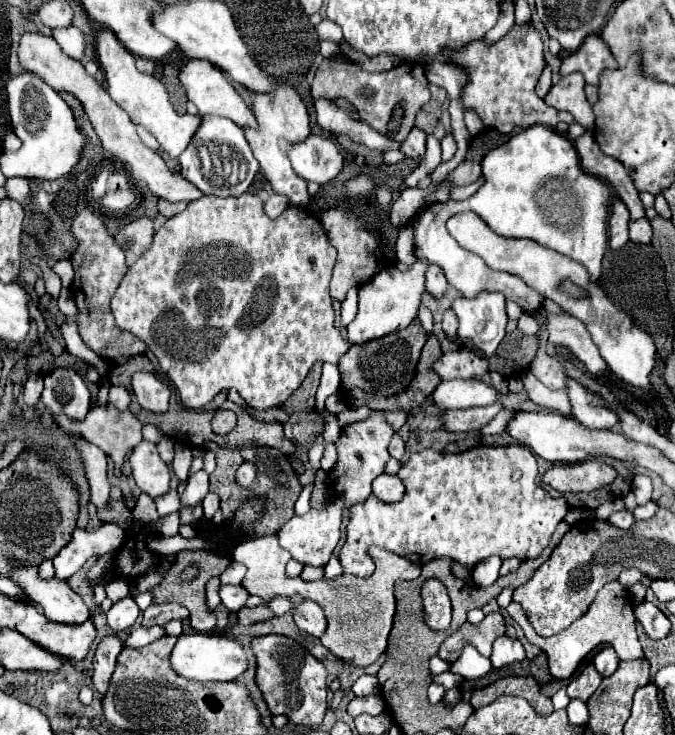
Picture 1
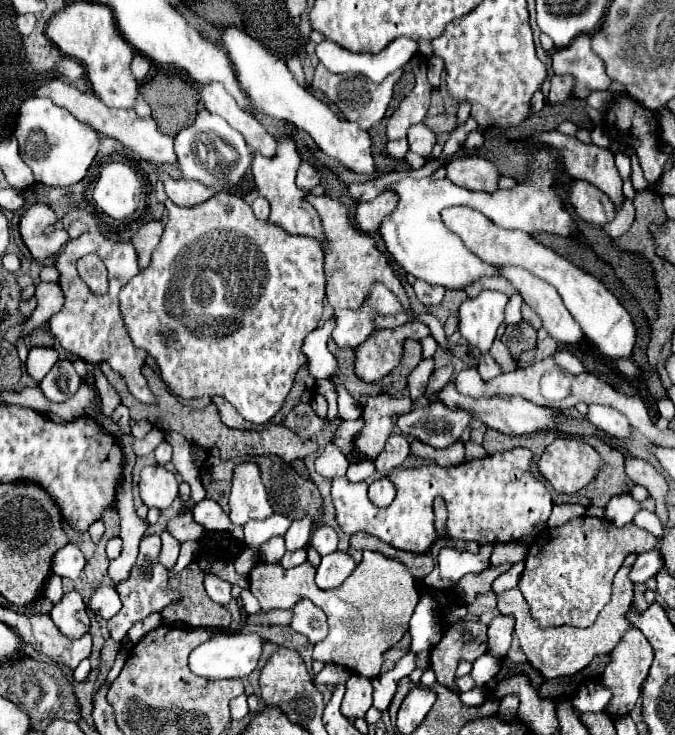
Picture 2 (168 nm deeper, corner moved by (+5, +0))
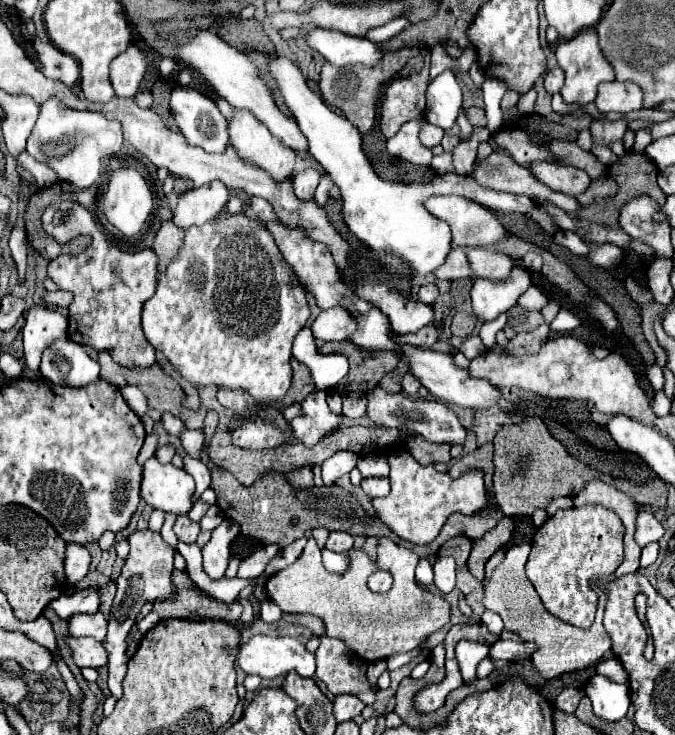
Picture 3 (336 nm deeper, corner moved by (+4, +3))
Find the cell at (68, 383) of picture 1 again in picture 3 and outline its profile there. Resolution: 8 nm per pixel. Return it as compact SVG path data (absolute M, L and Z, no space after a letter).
M62 338L44 350L40 372L54 386L84 388L100 378L100 364L86 354L84 346Z

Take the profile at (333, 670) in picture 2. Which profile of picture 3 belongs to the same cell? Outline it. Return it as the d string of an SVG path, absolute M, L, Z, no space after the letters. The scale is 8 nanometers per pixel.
M252 636L248 642L240 642L236 648L232 650L224 650L228 652L228 656L234 656L234 660L240 664L240 668L246 674L256 674L260 678L276 678L276 676L284 676L290 670L296 670L300 676L304 678L312 678L316 672L316 662L314 662L314 654L310 654L296 638L290 636Z

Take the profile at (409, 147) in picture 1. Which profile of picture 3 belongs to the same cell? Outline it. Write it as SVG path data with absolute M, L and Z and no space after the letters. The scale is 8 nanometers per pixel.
M424 122L422 124L422 128L420 128L420 140L422 140L422 144L426 146L426 148L432 148L432 146L436 146L436 144L440 144L440 140L442 140L442 136L444 136L444 130L442 128L436 128L432 122Z

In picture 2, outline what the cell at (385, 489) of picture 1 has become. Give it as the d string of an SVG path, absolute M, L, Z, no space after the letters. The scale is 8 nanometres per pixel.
M387 477L377 479L369 485L369 499L373 505L387 507L393 501L393 497L395 497L395 487Z

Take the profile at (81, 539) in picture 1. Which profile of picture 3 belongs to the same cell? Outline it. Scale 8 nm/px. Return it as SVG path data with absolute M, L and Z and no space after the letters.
M68 544L66 546L64 570L66 570L66 580L70 586L78 584L86 576L88 564L90 564L90 554L84 546L80 546L80 544Z

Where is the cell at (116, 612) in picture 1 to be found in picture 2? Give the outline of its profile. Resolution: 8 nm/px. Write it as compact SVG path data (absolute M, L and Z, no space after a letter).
M101 585L91 593L91 599L87 603L87 609L95 615L101 615L103 619L111 619L111 615L115 615L115 611L119 611L121 601L119 595L115 591L115 587L111 585Z

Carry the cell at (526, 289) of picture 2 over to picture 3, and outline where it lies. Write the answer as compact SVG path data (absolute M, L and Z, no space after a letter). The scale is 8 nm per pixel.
M488 248L468 250L468 260L470 260L472 272L476 276L482 276L482 278L504 280L504 278L510 276L510 272L514 268L514 260L512 258L508 258L502 252L488 250Z

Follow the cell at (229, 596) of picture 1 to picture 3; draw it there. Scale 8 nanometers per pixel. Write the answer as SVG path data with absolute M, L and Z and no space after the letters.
M222 520L222 524L212 532L210 542L202 548L204 572L212 580L224 578L230 560L230 542L240 534L240 524L234 520Z

